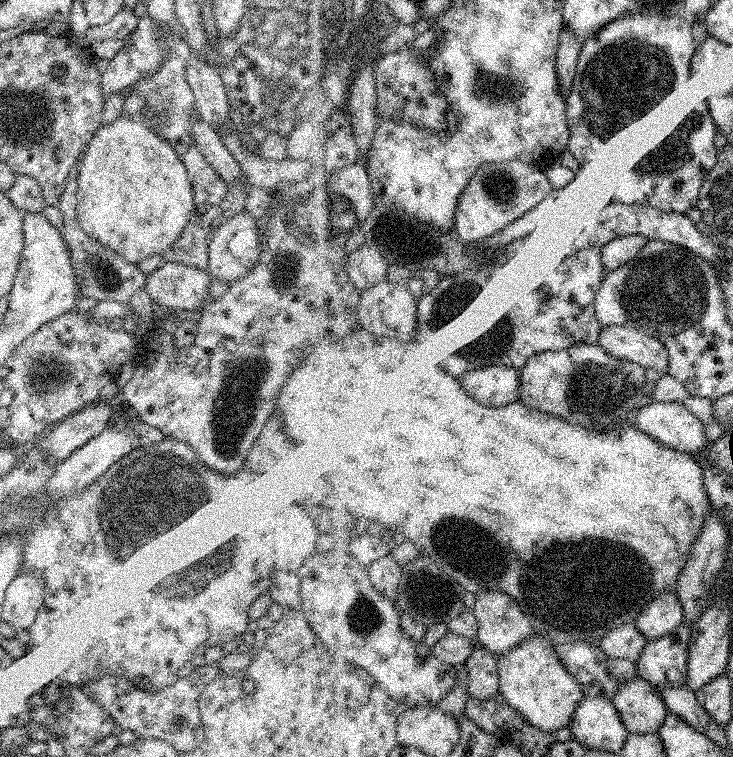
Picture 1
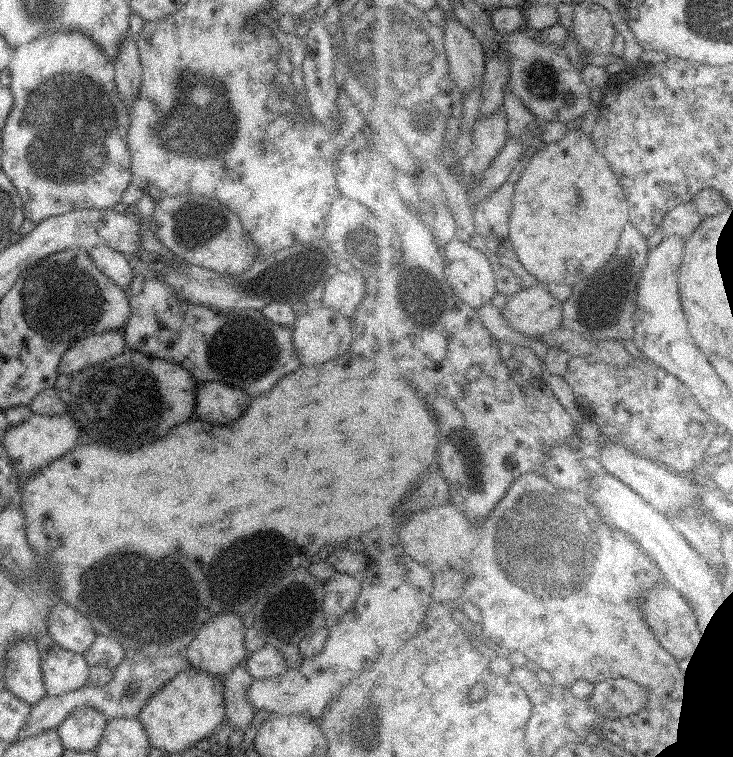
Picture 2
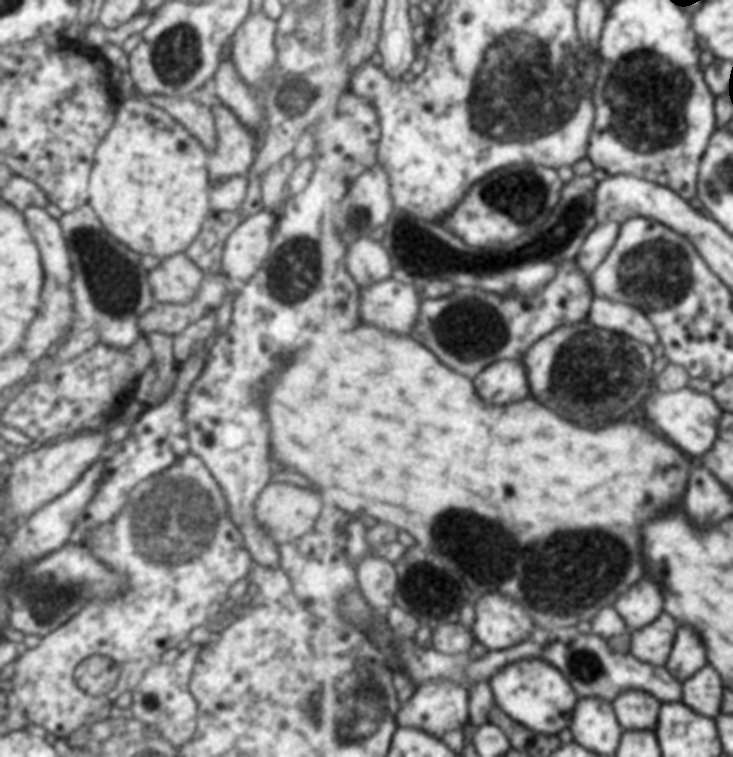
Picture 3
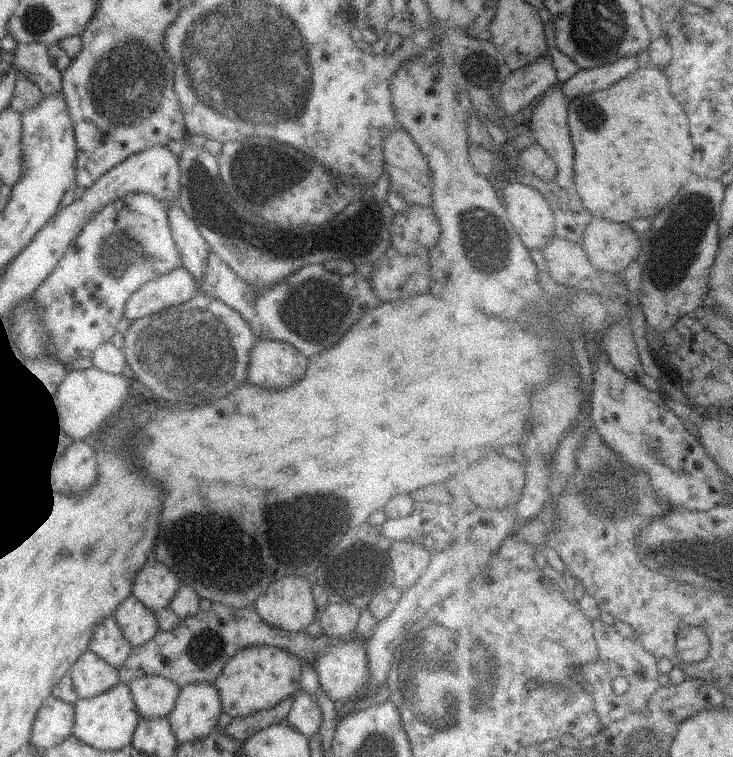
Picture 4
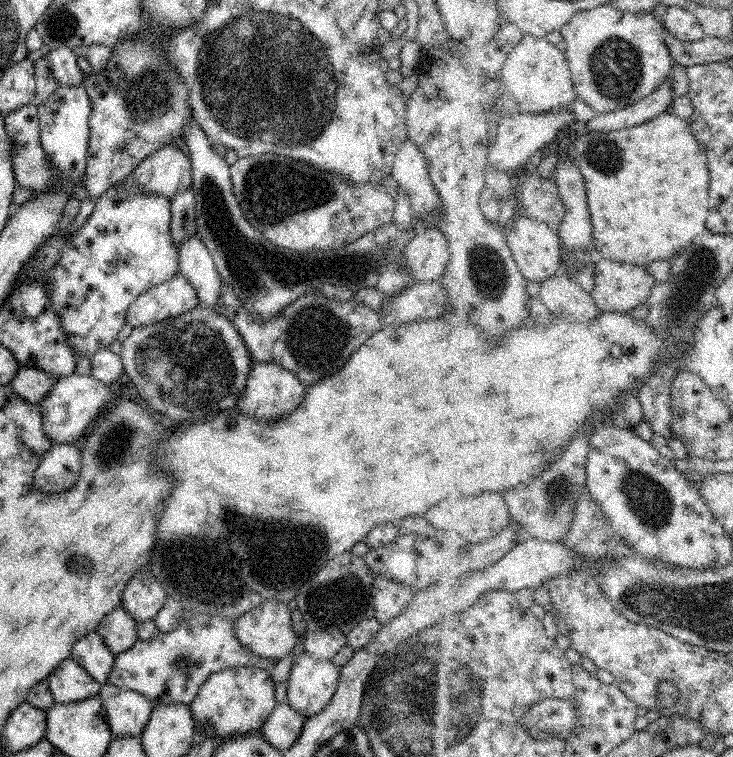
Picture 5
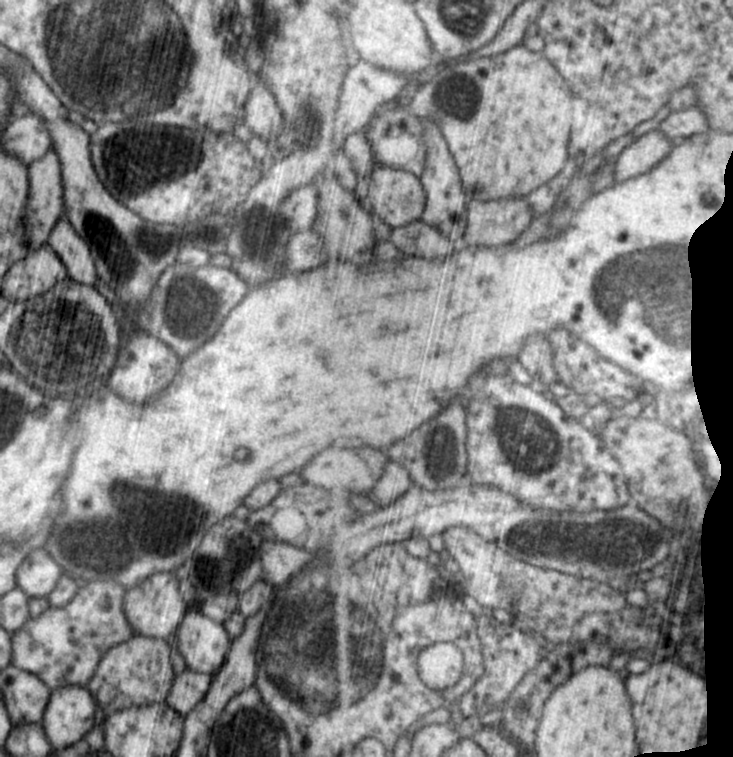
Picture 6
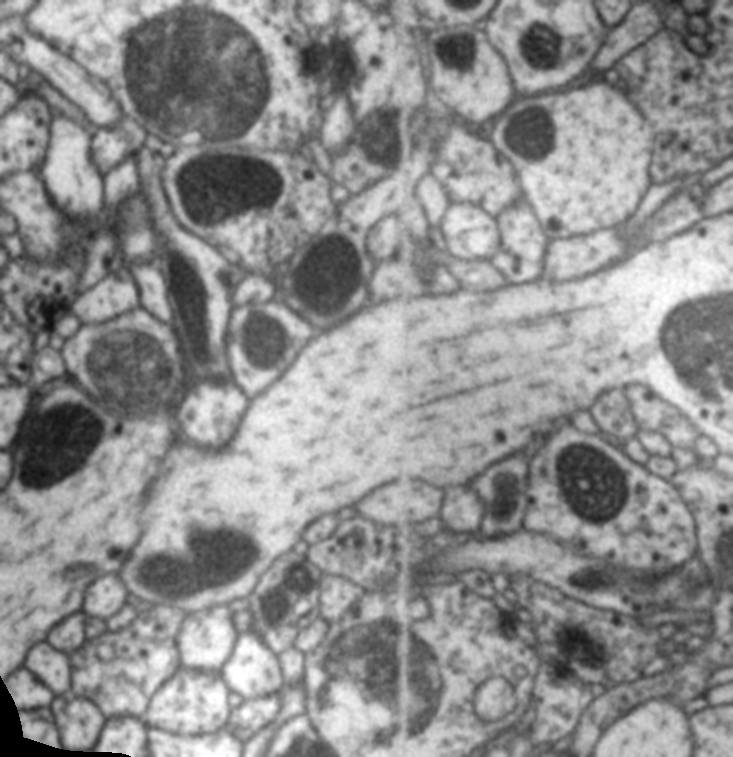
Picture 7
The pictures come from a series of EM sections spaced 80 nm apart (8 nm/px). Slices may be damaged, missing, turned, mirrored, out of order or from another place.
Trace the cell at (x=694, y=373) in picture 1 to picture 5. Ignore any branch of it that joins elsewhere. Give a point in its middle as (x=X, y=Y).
(x=127, y=246)

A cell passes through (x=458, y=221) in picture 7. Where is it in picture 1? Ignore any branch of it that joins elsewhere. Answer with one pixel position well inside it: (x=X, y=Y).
(x=232, y=250)

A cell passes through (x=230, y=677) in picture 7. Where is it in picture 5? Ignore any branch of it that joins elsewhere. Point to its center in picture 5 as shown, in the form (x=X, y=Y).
(x=312, y=683)

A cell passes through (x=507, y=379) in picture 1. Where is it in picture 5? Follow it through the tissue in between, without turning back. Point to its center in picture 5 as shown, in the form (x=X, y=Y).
(x=270, y=391)

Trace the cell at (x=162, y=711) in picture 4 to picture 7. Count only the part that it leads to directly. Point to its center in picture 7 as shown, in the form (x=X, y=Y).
(x=79, y=723)

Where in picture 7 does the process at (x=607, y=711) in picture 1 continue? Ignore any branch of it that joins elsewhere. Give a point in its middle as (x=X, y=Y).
(x=123, y=741)

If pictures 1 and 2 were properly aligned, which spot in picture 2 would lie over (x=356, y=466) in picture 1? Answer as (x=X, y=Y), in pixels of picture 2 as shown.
(x=368, y=478)

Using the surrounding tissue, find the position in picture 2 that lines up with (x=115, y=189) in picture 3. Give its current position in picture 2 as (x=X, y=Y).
(x=597, y=211)

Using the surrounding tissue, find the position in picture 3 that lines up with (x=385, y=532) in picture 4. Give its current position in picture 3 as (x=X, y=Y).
(x=404, y=555)

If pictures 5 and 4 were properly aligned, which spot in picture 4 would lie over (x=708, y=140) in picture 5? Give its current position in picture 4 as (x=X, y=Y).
(x=689, y=89)

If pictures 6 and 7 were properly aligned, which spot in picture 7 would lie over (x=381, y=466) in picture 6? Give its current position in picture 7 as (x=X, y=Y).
(x=447, y=503)

